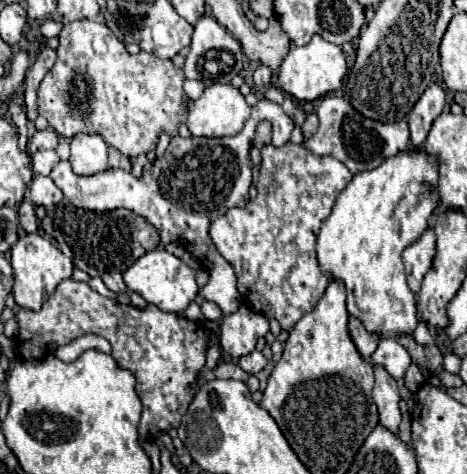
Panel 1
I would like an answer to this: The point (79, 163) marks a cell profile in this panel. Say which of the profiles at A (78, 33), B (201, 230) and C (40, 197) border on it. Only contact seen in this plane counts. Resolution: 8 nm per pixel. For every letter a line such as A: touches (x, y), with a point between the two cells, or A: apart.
A: touches (91, 134)
B: touches (84, 175)
C: apart

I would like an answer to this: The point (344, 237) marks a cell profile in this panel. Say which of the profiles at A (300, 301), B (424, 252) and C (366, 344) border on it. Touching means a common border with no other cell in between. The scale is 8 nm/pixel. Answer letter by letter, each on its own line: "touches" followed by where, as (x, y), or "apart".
A: touches (321, 226)
B: touches (403, 262)
C: touches (365, 327)

